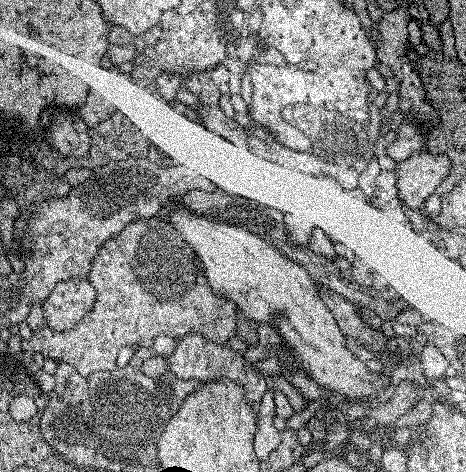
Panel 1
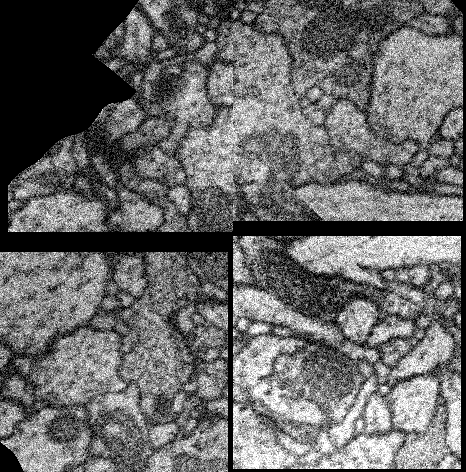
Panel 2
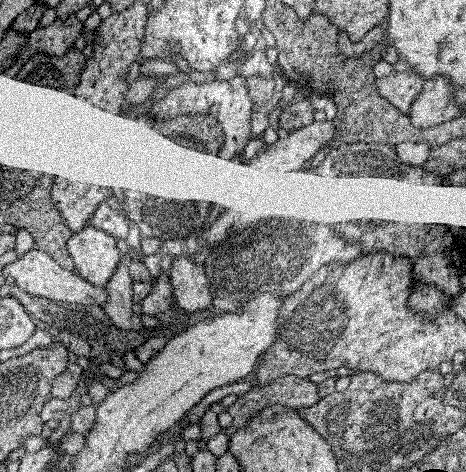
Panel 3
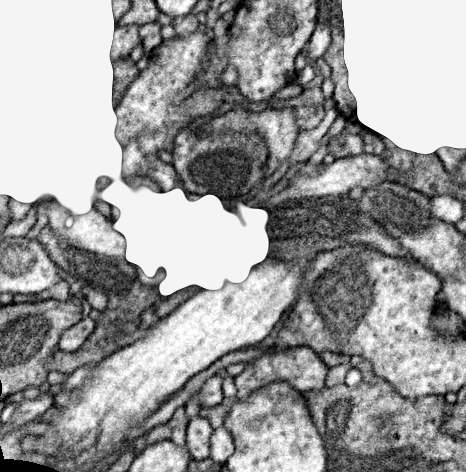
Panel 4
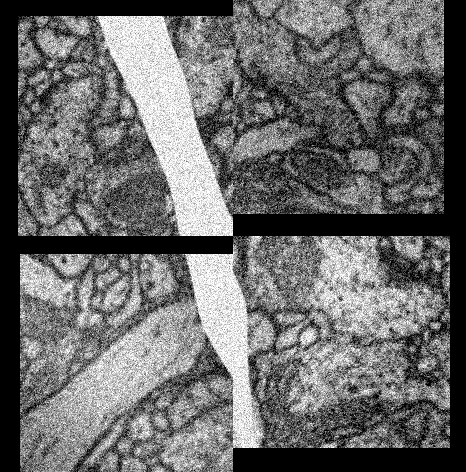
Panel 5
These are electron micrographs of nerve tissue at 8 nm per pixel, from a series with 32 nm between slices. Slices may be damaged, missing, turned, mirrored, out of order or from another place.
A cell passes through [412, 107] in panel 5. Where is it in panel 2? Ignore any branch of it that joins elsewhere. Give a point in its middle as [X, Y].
[137, 213]

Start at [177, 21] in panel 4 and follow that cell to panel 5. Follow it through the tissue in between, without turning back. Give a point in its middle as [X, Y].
[72, 68]

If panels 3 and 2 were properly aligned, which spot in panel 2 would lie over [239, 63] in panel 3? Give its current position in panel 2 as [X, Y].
[220, 404]

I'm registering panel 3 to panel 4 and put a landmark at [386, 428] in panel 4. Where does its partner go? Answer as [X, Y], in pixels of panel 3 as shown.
[388, 415]

